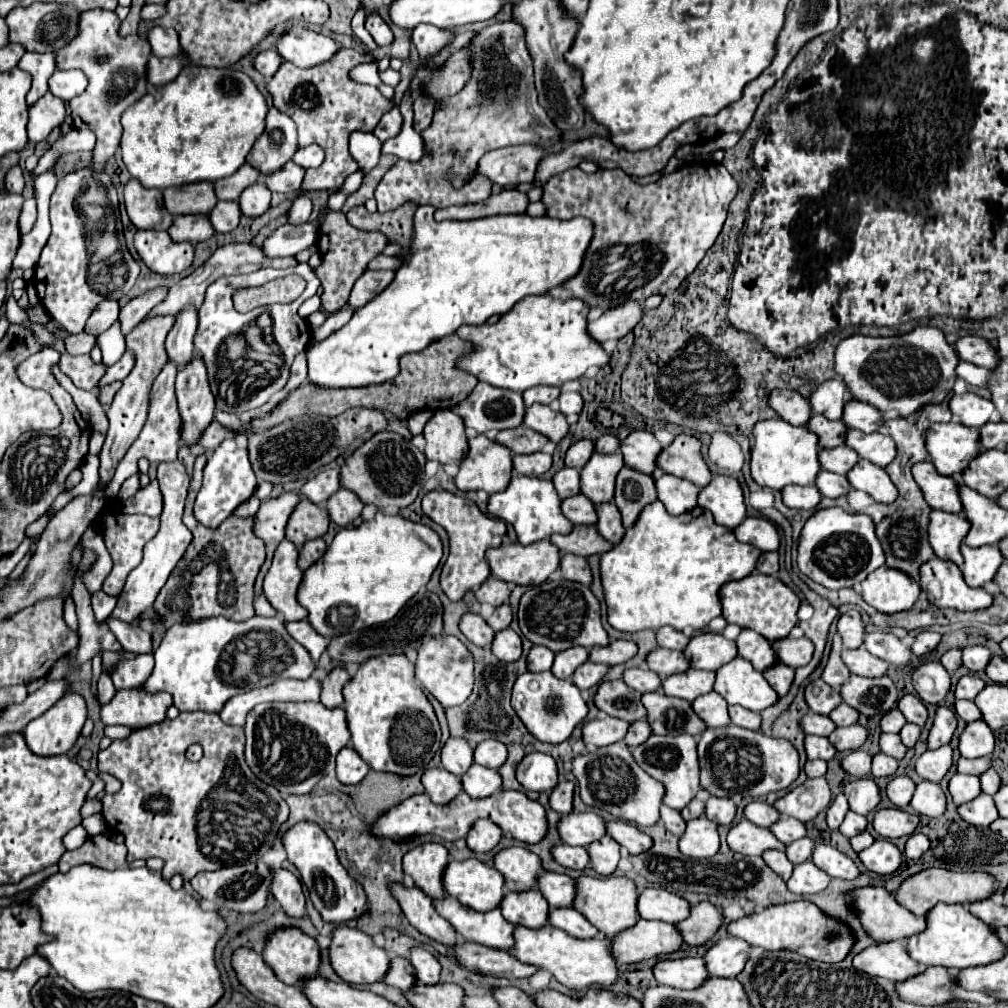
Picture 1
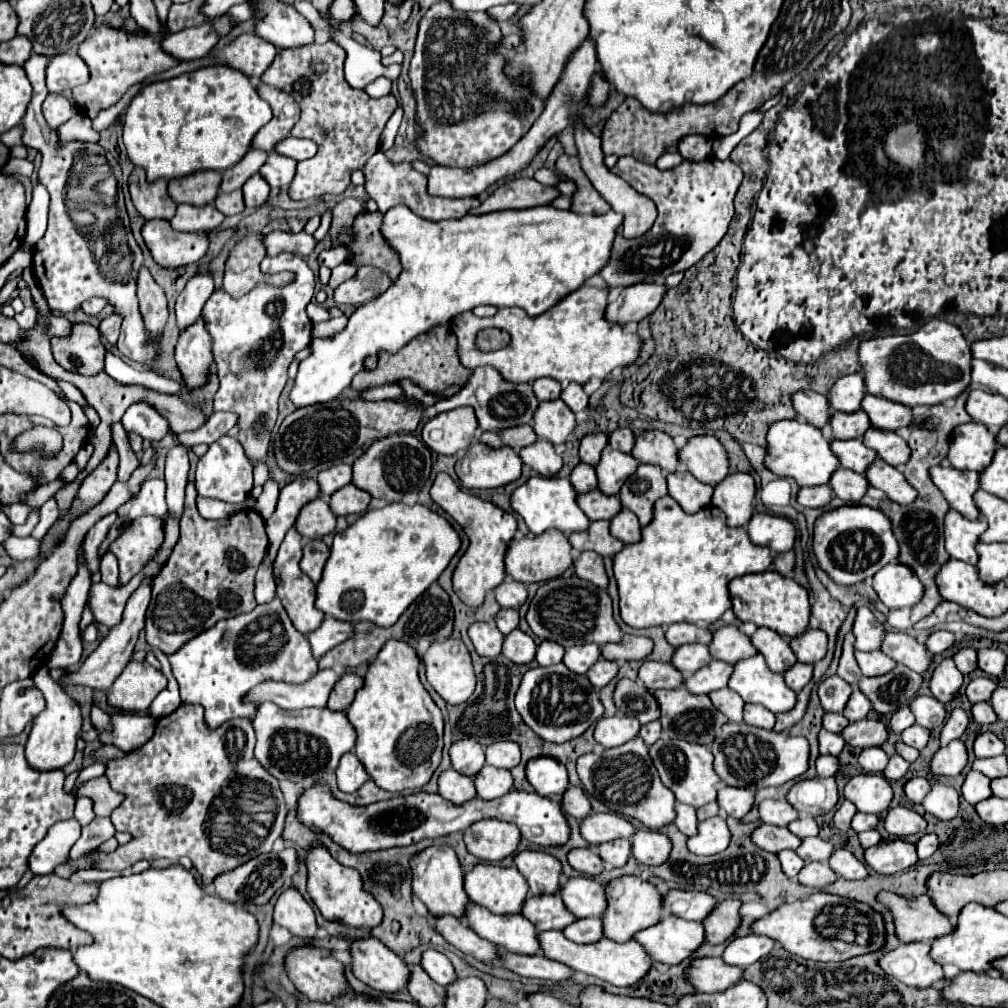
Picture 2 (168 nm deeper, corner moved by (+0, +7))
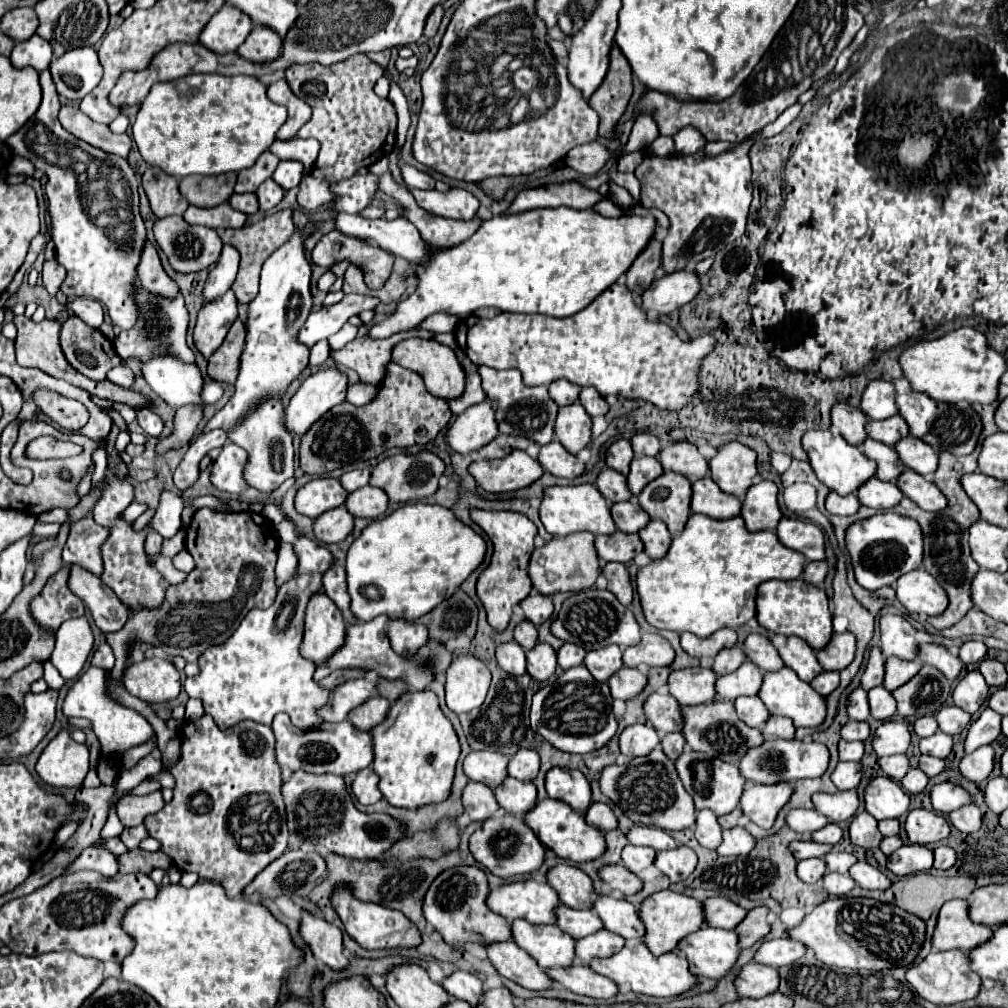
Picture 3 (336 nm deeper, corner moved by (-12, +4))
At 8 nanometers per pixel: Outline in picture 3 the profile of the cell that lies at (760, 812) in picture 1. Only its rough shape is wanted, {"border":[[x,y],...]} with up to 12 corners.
{"border":[[794,809],[786,821],[796,833],[814,833],[830,823],[816,809]]}

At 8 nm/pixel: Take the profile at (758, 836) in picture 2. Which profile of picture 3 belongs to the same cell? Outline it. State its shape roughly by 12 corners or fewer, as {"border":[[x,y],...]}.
{"border":[[794,841],[790,851],[798,859],[824,857],[832,845]]}

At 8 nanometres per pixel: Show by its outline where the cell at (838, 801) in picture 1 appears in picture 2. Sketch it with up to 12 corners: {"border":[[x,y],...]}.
{"border":[[850,800],[838,806],[832,818],[842,832],[850,830],[850,818],[856,812]]}

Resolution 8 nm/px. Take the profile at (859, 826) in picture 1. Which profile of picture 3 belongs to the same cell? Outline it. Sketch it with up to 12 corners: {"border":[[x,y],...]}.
{"border":[[884,819],[878,829],[884,837],[898,835],[900,821]]}

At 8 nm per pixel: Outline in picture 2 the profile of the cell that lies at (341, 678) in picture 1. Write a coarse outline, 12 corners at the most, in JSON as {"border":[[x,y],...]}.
{"border":[[342,674],[330,692],[328,708],[346,710],[362,678]]}

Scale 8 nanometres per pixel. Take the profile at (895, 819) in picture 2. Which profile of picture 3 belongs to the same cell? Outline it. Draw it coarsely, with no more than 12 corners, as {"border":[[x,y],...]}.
{"border":[[926,809],[910,811],[904,827],[910,843],[938,843],[948,821]]}

